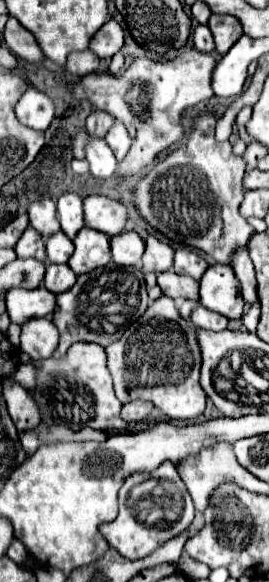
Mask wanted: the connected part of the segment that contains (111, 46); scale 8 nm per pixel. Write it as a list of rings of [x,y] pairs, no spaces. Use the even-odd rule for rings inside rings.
[[[112,18],[108,20],[90,40],[90,50],[98,56],[98,58],[112,58],[124,44],[124,32],[122,26]]]

